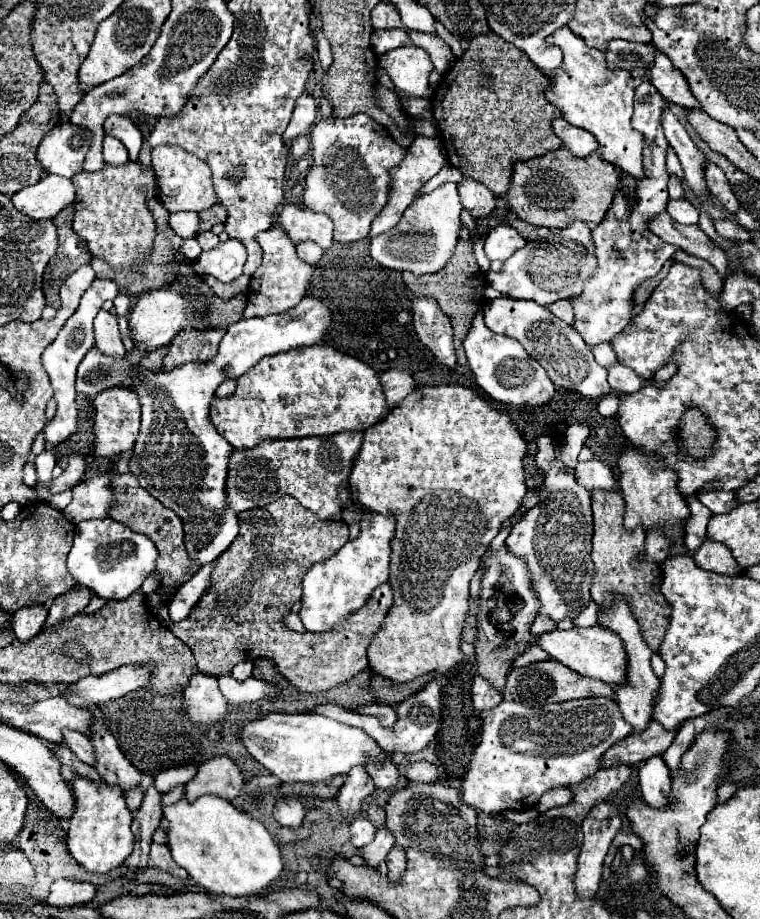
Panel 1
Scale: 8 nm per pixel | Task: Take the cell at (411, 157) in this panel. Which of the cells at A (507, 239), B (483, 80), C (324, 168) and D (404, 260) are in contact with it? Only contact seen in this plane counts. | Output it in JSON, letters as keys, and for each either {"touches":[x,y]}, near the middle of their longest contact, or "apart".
{"A":"apart","B":{"touches":[443,148]},"C":{"touches":[389,191]},"D":{"touches":[397,223]}}

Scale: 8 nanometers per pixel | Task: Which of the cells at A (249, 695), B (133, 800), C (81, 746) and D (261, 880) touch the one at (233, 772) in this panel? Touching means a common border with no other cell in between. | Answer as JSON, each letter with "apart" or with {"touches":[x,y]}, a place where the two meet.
{"A":"apart","B":"apart","C":"apart","D":{"touches":[207,794]}}

